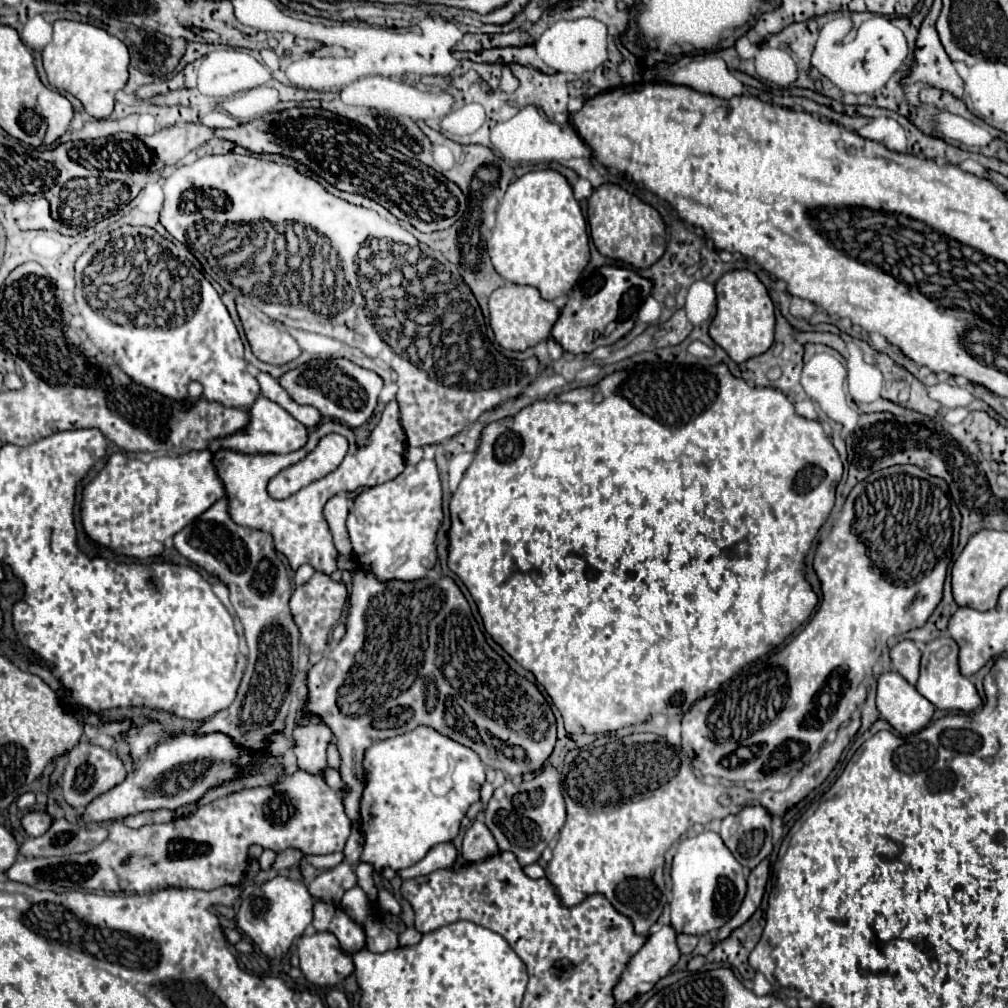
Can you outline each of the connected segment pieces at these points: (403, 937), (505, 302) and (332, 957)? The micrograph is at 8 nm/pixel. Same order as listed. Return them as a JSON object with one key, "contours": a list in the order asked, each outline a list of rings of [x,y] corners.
{"contours":[[[[408,927],[404,932],[399,934],[398,940],[401,947],[413,946],[417,944],[422,938],[414,927]]],[[[508,282],[502,288],[494,290],[490,296],[490,326],[494,330],[498,344],[508,350],[526,350],[546,340],[558,316],[560,316],[560,310],[556,308],[556,304],[550,300],[544,300],[538,288],[532,288],[532,286],[518,286]]],[[[314,932],[312,936],[302,934],[296,940],[296,948],[298,948],[298,958],[300,958],[300,970],[316,986],[336,986],[354,972],[352,956],[340,948],[332,932]]]]}

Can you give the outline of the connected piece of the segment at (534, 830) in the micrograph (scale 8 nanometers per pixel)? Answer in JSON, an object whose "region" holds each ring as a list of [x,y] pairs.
{"region":[[[544,764],[532,780],[522,780],[518,786],[512,780],[506,780],[494,790],[484,808],[484,824],[496,838],[498,848],[514,852],[522,866],[534,864],[540,858],[542,850],[558,836],[564,820],[566,806],[562,798],[562,776],[550,764]]]}

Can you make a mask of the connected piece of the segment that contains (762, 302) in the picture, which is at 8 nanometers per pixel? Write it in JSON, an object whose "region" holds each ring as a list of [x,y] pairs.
{"region":[[[732,270],[726,272],[716,282],[718,308],[710,324],[712,340],[722,346],[734,362],[744,362],[752,356],[764,354],[774,342],[774,304],[766,292],[766,286],[750,270]]]}

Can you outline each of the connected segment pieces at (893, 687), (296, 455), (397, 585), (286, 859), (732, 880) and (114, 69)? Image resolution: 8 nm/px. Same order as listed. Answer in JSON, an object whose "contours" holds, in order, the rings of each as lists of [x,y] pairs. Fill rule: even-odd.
{"contours":[[[[896,670],[884,672],[878,678],[876,704],[880,716],[888,720],[902,736],[922,730],[934,714],[934,704],[926,700],[916,686],[908,684]]],[[[390,402],[386,406],[386,410],[382,412],[382,420],[378,422],[374,432],[370,434],[370,444],[364,446],[364,448],[356,446],[354,434],[348,426],[342,426],[338,422],[328,420],[328,422],[322,422],[318,428],[311,429],[306,445],[297,451],[283,455],[242,454],[242,452],[236,452],[236,450],[220,448],[212,454],[212,464],[214,464],[222,484],[226,488],[228,514],[236,524],[268,532],[274,540],[274,548],[288,558],[292,570],[296,570],[300,564],[310,564],[318,572],[332,574],[336,570],[338,550],[334,548],[332,534],[330,534],[328,524],[322,516],[324,504],[342,490],[344,492],[354,492],[358,488],[382,484],[382,482],[392,480],[394,476],[398,476],[404,468],[404,450],[406,450],[406,436],[404,436],[402,424],[400,424],[398,404]],[[330,432],[342,434],[348,440],[350,448],[348,448],[346,460],[334,472],[326,474],[320,480],[310,482],[308,486],[304,486],[302,490],[298,490],[290,498],[286,498],[286,500],[272,498],[266,492],[268,480],[272,476],[276,476],[281,470],[303,459],[316,447],[322,436],[326,436]]],[[[352,572],[346,636],[308,670],[306,686],[308,702],[304,704],[304,710],[312,716],[320,716],[336,738],[342,758],[338,772],[350,788],[342,794],[342,802],[354,826],[360,826],[360,799],[366,786],[362,766],[364,752],[378,740],[412,732],[418,726],[430,726],[436,732],[472,748],[486,766],[504,770],[510,778],[538,770],[552,754],[556,742],[556,720],[546,698],[536,684],[518,676],[502,656],[488,646],[472,616],[468,600],[456,582],[446,576],[438,580],[392,580],[382,584],[374,580],[370,572]],[[436,660],[448,660],[448,672],[456,672],[456,686],[436,666]]],[[[284,850],[284,852],[280,852],[280,854],[276,856],[276,860],[274,860],[274,864],[272,864],[272,870],[284,870],[284,868],[288,868],[288,866],[292,866],[292,864],[298,864],[298,862],[302,860],[302,856],[304,856],[304,852]]],[[[702,830],[680,840],[672,862],[672,928],[682,934],[706,934],[722,928],[740,908],[746,894],[742,864],[732,856],[720,834]]],[[[56,20],[52,24],[52,40],[42,50],[42,64],[48,76],[48,82],[58,88],[74,94],[94,118],[108,118],[114,110],[114,96],[128,82],[128,48],[116,36],[106,30],[72,20]]]]}

